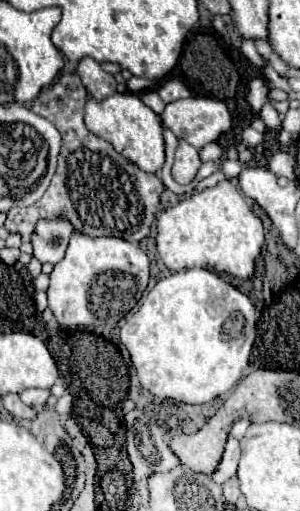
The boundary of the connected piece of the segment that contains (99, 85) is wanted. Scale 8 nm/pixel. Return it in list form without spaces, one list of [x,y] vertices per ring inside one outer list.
[[[91,57],[81,59],[79,67],[77,67],[77,73],[79,73],[85,89],[89,91],[89,95],[95,101],[103,101],[105,97],[109,97],[109,95],[115,93],[117,81],[113,79],[113,75],[105,73],[95,59],[91,59]]]

